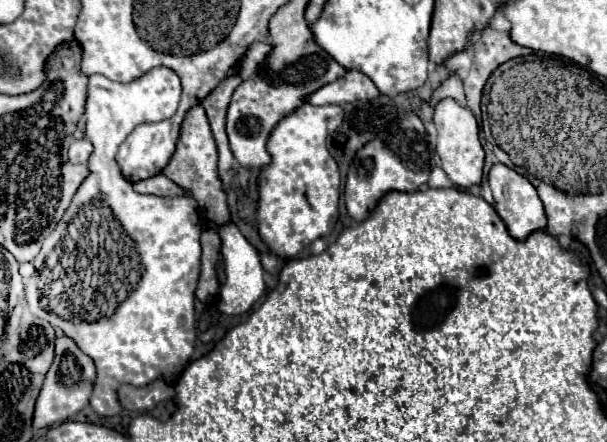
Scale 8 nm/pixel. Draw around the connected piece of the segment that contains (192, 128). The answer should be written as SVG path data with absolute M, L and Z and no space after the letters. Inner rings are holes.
M201 104L193 106L181 124L181 136L177 140L177 150L171 156L169 164L163 168L163 174L179 184L181 188L187 188L191 196L197 200L201 212L205 214L207 220L215 224L227 224L231 220L229 204L227 204L227 192L223 188L223 182L219 178L219 168L217 168L217 146L211 134L211 126L207 120L207 114Z

